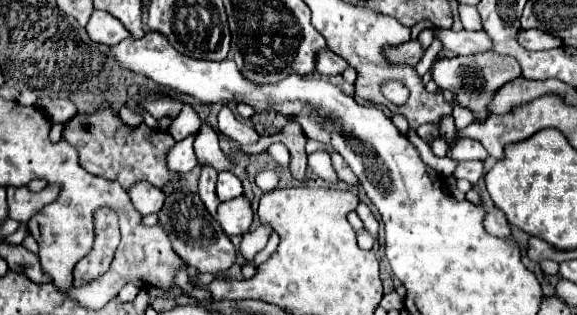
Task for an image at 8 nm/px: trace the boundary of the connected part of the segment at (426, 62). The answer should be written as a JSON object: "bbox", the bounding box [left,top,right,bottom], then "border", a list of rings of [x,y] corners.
{"bbox":[415,37,443,77],"border":[[[434,37],[432,44],[425,51],[425,54],[421,58],[421,61],[419,61],[419,63],[417,63],[415,66],[415,70],[419,76],[422,77],[430,69],[438,55],[438,52],[442,48],[443,46],[441,41],[437,37]]]}

